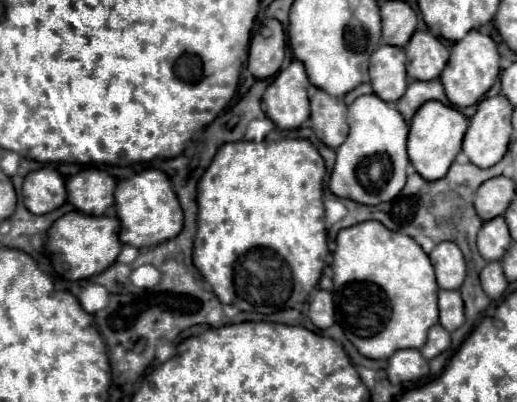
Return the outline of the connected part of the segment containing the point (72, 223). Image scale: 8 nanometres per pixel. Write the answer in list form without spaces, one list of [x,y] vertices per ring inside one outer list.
[[[68,213],[50,227],[46,239],[46,255],[52,261],[54,269],[62,273],[66,279],[70,281],[88,279],[108,269],[120,255],[122,243],[118,233],[120,225],[116,217],[106,217],[106,215],[92,217],[84,213]]]

